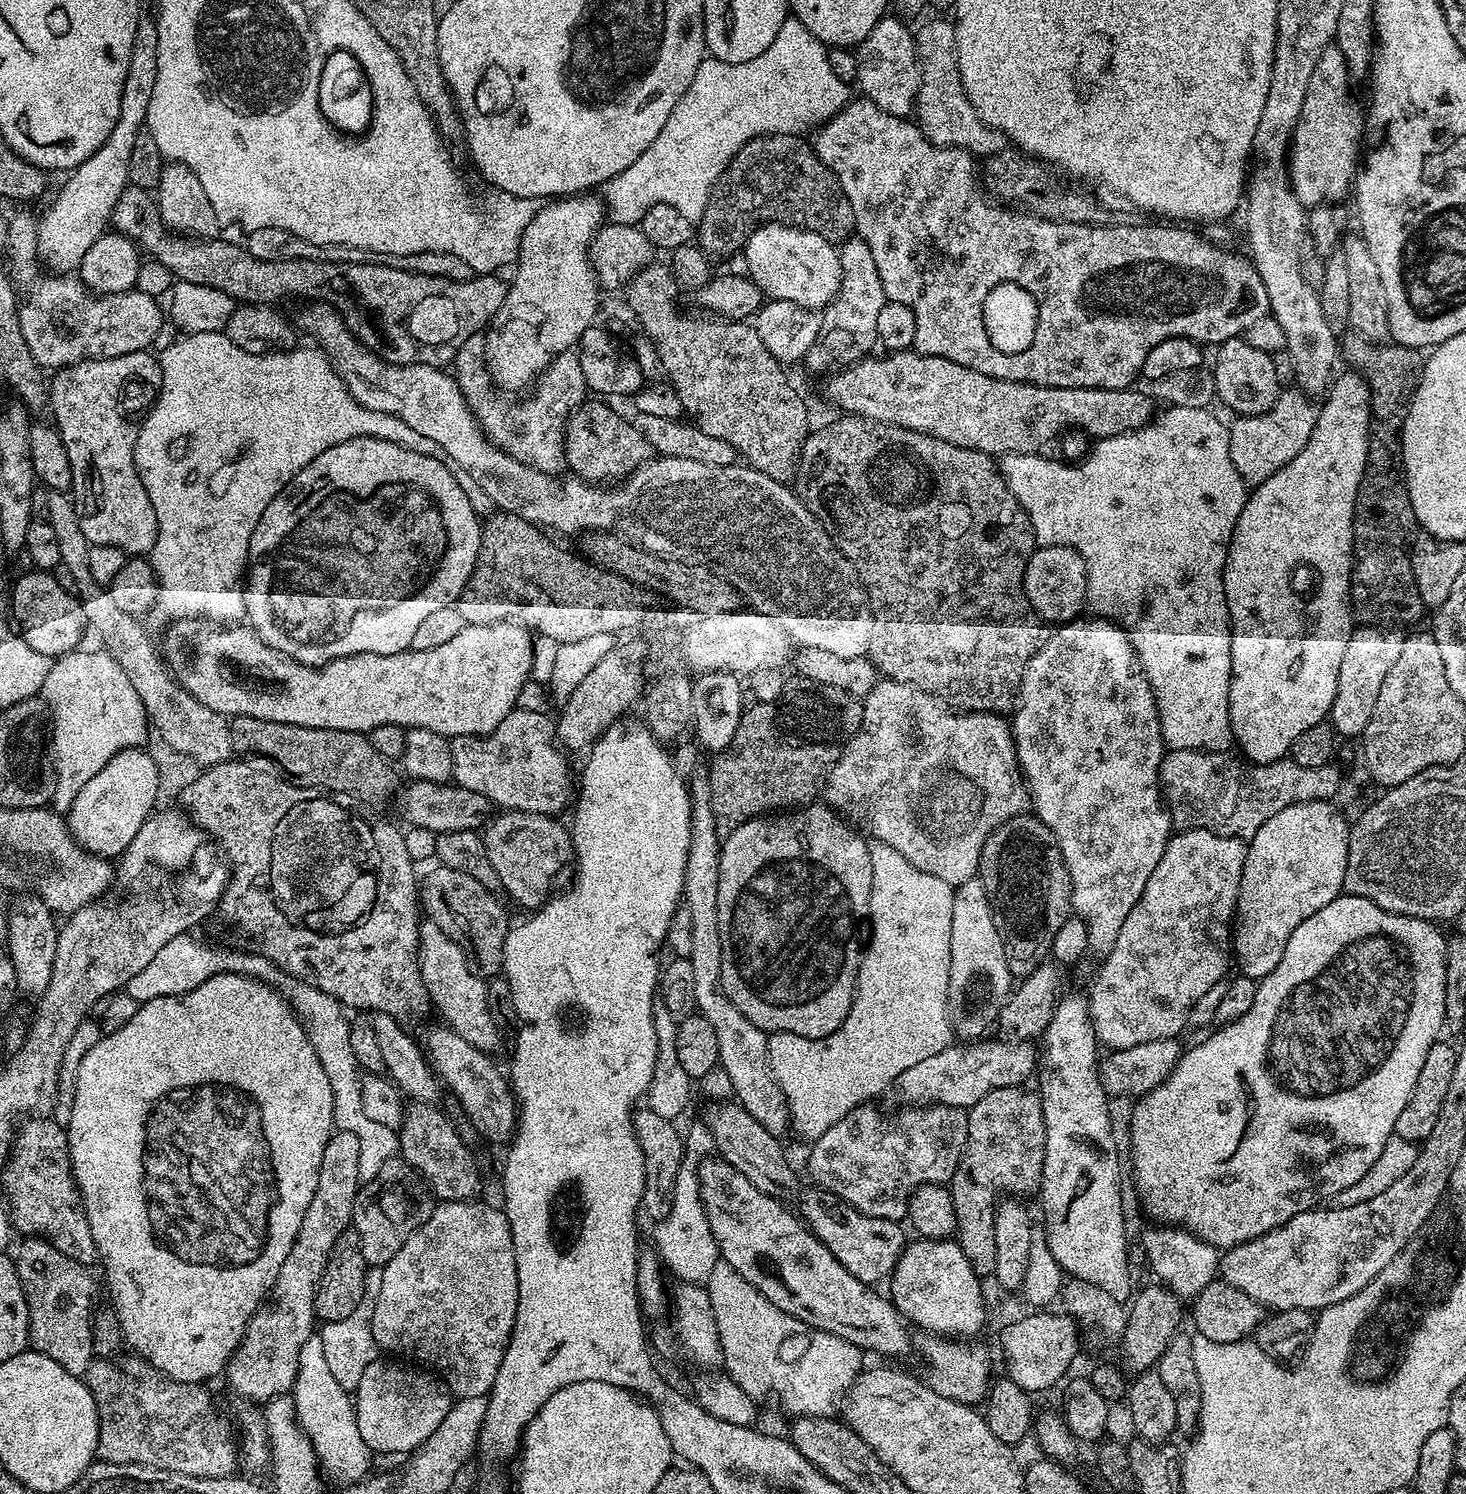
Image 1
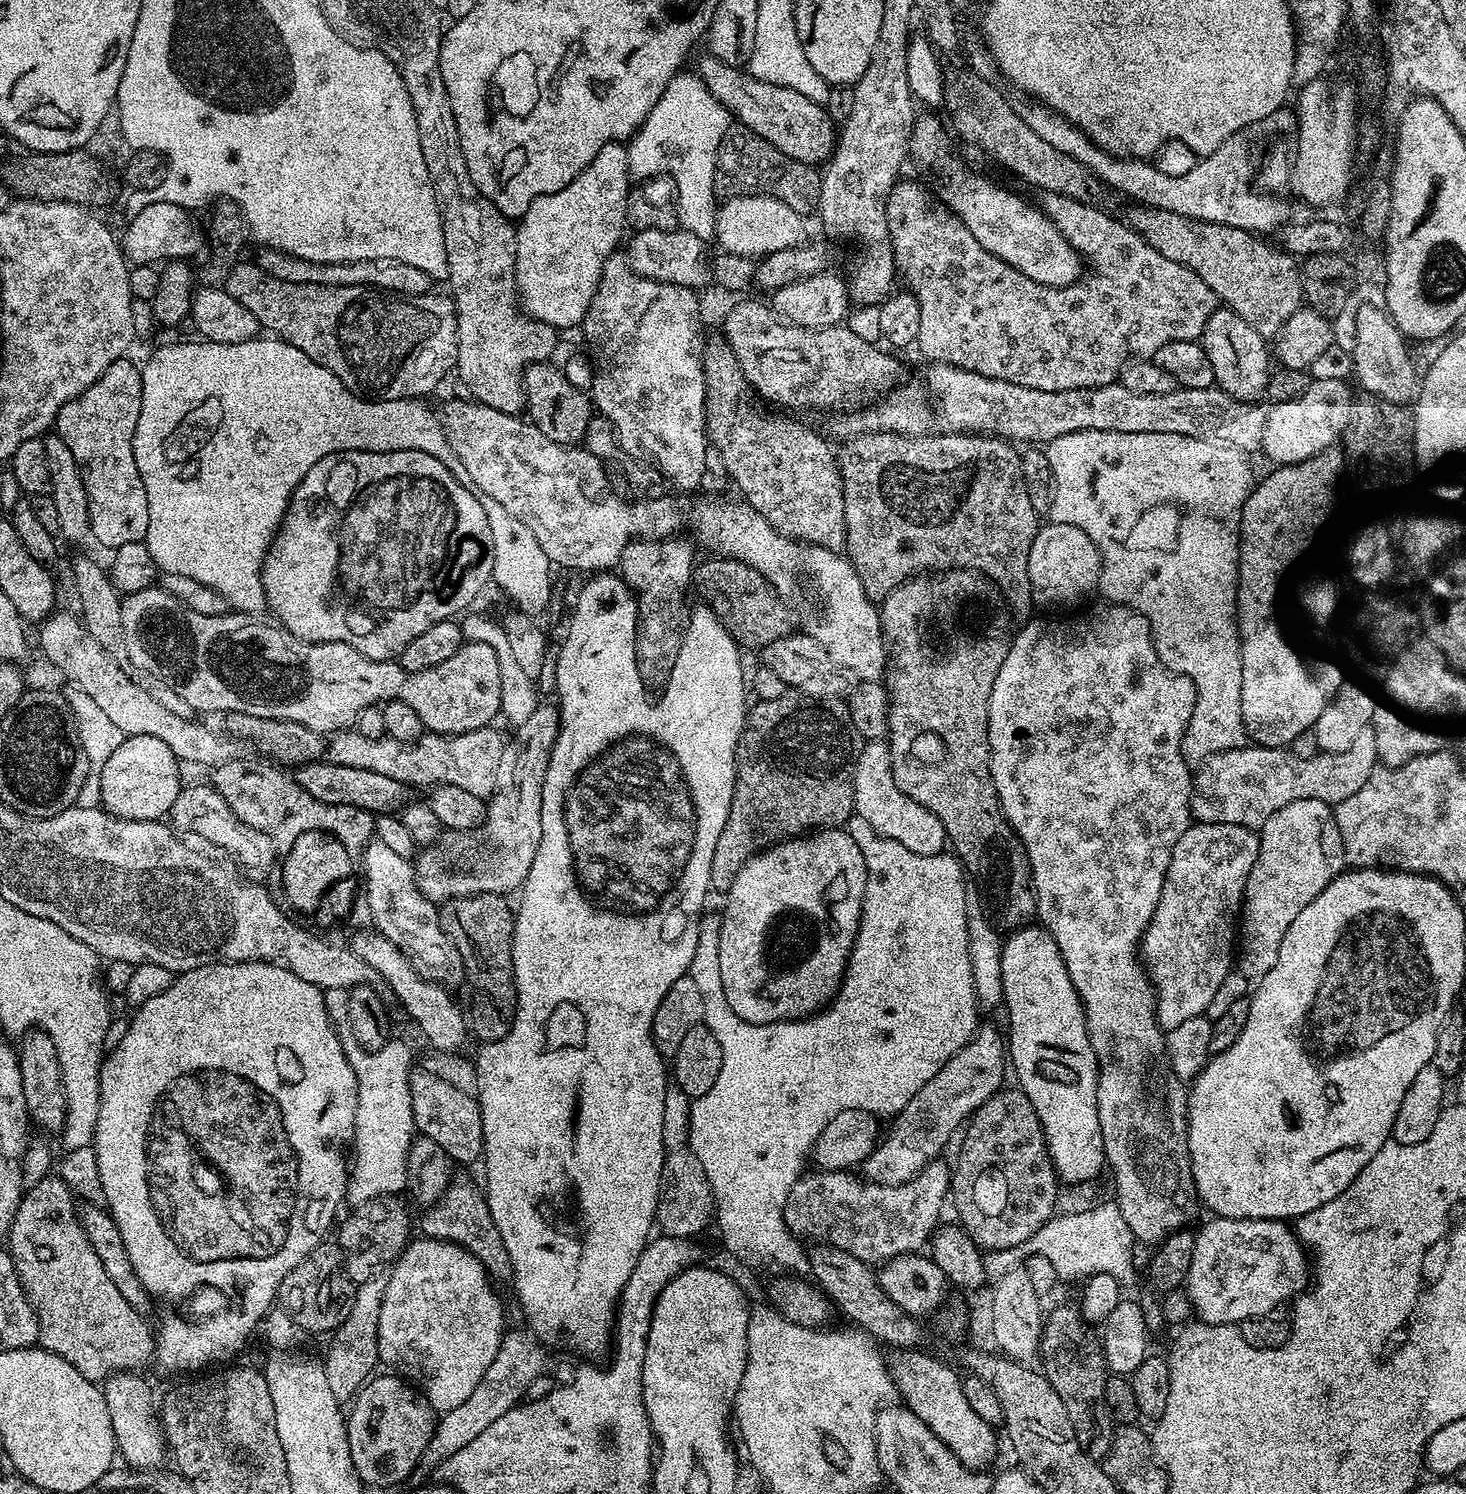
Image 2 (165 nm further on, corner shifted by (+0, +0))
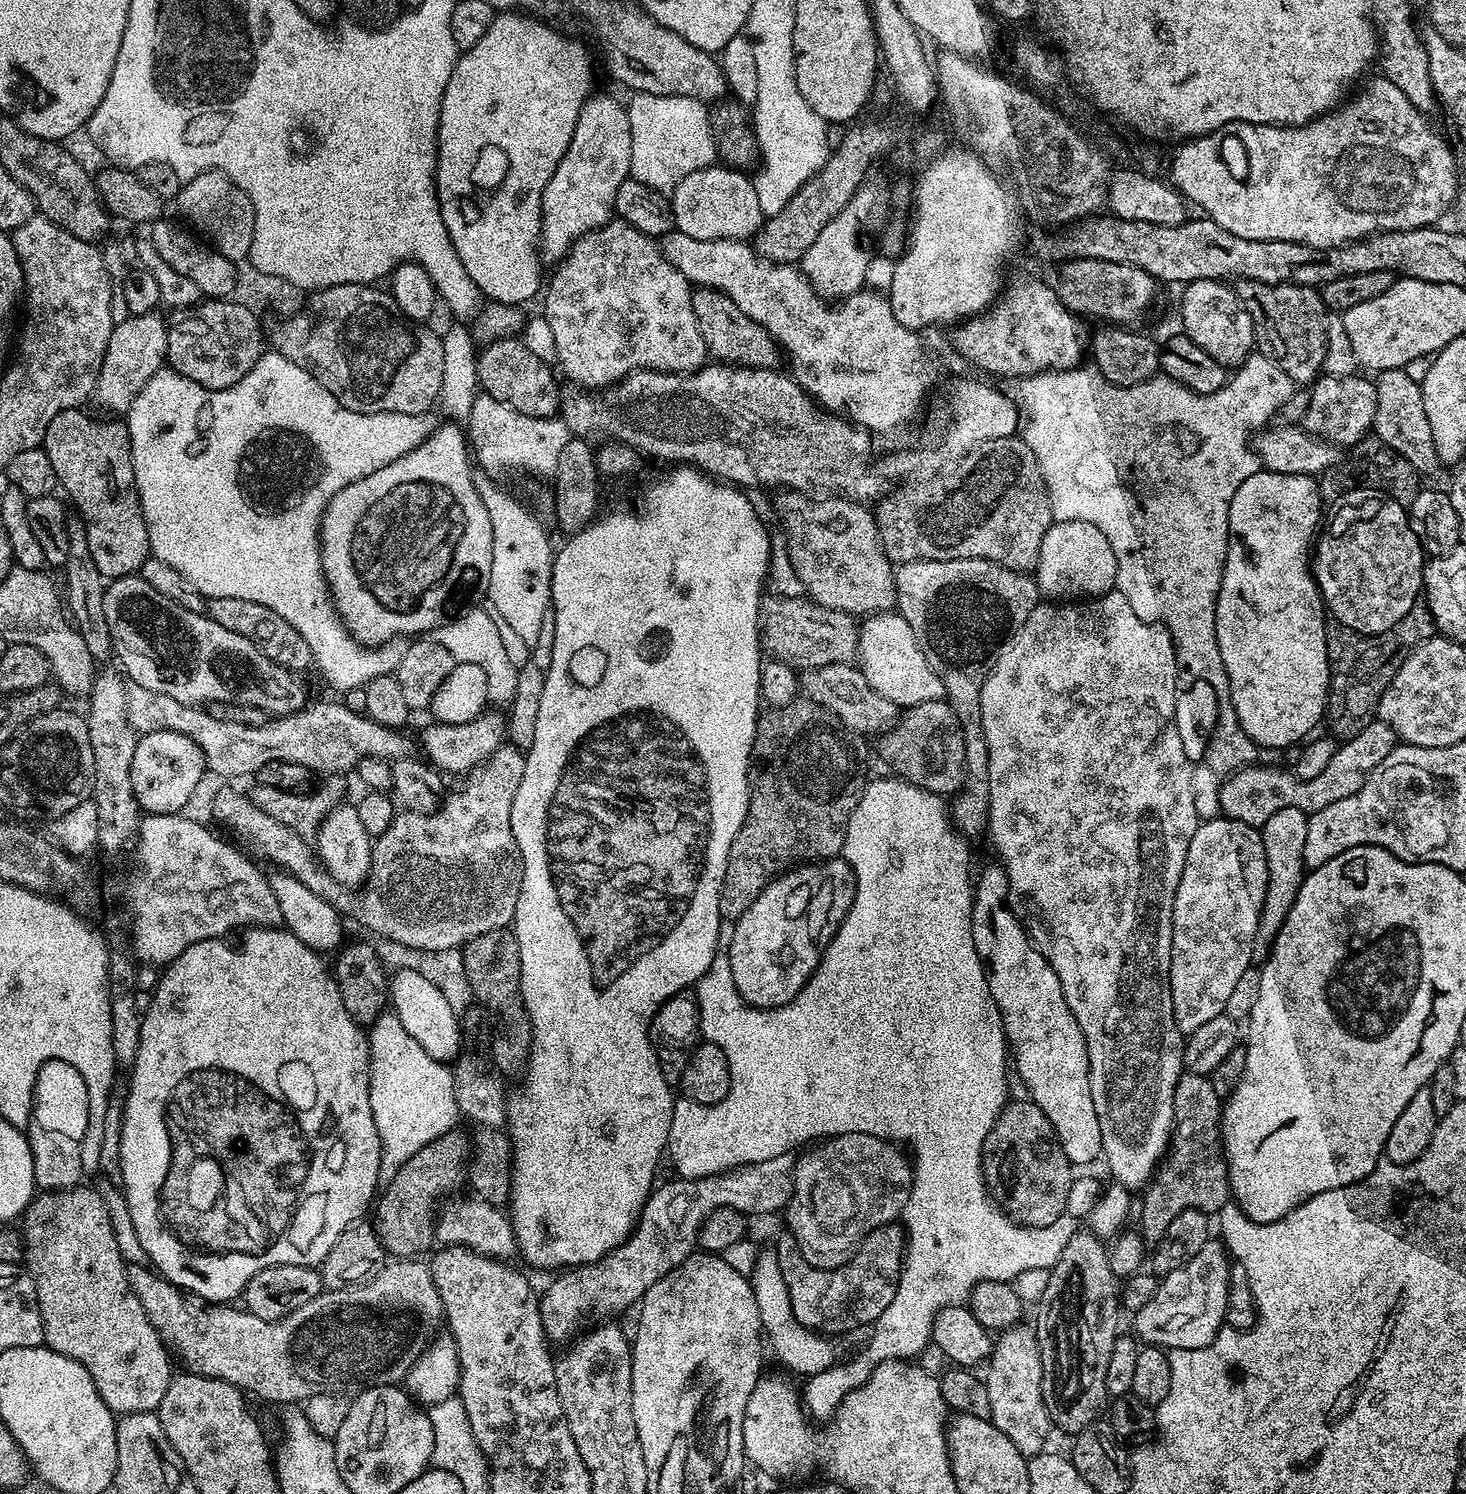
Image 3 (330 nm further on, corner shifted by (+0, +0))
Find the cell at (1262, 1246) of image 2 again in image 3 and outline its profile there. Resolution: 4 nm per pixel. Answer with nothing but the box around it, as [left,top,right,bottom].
[1134,1238,1230,1350]

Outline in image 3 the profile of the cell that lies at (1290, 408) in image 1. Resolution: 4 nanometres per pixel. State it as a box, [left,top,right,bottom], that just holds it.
[1302,374,1378,446]

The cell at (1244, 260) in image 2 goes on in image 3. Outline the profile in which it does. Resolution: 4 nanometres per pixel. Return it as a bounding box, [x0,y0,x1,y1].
[1234,280,1326,385]

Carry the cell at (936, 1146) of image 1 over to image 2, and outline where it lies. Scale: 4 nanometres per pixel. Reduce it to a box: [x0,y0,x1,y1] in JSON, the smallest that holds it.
[784,1160,952,1266]

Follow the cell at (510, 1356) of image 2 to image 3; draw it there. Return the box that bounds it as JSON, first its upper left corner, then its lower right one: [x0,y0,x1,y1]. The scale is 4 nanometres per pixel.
[540,1152,797,1341]

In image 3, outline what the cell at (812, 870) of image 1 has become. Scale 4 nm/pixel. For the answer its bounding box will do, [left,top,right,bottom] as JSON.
[730,858,856,1008]

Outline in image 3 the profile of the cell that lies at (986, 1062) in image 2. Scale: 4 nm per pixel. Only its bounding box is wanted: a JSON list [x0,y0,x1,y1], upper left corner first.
[782,1134,913,1268]

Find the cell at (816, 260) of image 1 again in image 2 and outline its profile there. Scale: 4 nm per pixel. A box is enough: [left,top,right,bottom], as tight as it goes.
[715,196,805,258]

